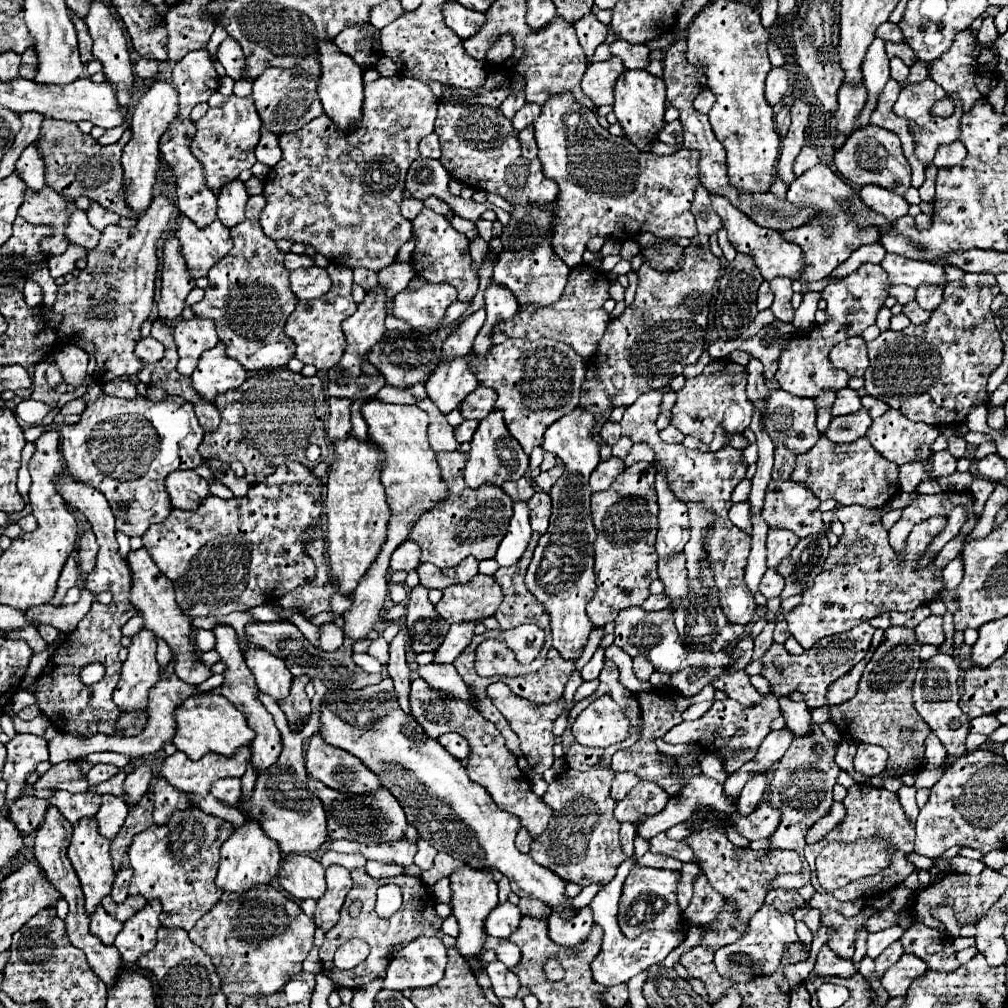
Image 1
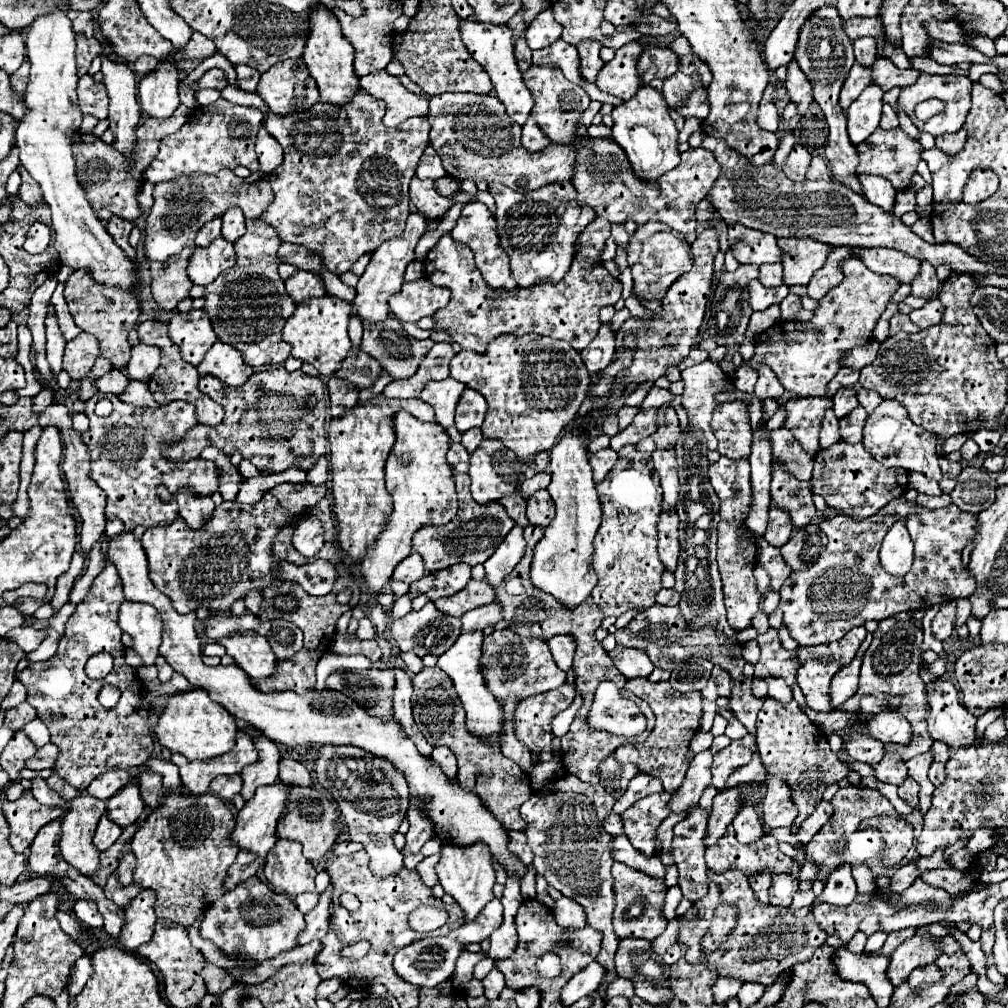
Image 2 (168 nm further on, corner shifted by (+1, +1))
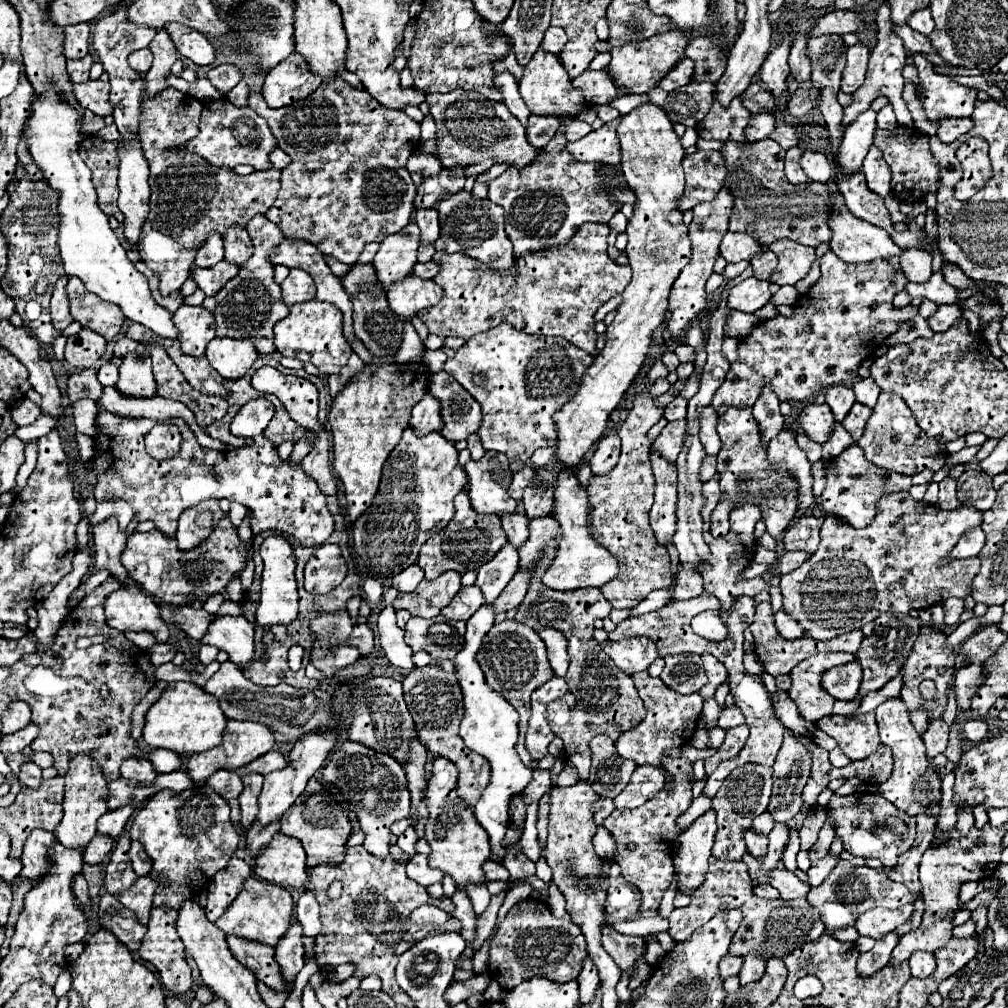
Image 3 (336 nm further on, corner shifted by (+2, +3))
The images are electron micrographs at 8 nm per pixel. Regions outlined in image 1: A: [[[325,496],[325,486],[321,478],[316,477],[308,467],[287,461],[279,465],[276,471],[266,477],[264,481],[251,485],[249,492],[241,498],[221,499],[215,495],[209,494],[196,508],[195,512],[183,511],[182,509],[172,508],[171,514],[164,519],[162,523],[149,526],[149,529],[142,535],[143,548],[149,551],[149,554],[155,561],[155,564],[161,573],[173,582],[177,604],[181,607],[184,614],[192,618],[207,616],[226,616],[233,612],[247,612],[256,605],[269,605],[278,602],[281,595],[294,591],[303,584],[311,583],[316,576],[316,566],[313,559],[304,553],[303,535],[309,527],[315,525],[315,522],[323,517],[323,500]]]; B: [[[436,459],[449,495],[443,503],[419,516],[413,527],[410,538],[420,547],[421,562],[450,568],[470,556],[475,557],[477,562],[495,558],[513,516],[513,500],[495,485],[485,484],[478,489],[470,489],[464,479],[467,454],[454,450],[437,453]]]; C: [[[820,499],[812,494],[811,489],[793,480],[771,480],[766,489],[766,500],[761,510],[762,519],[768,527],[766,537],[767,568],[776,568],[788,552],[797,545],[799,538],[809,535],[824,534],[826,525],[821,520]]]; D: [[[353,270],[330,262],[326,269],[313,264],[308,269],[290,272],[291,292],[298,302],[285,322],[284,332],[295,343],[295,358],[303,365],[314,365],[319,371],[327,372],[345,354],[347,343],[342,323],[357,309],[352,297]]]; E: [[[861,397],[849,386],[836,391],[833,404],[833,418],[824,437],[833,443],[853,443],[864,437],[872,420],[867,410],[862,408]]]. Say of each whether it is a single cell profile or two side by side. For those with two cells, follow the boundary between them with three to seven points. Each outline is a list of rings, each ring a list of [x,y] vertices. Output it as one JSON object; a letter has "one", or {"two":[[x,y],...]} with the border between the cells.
{"A":"one","B":"one","C":{"two":[[770,528],[786,528],[799,537]]},"D":{"two":[[326,269],[331,282],[329,290],[316,298],[298,300]]},"E":{"two":[[861,408],[855,412],[842,414],[834,418]]}}

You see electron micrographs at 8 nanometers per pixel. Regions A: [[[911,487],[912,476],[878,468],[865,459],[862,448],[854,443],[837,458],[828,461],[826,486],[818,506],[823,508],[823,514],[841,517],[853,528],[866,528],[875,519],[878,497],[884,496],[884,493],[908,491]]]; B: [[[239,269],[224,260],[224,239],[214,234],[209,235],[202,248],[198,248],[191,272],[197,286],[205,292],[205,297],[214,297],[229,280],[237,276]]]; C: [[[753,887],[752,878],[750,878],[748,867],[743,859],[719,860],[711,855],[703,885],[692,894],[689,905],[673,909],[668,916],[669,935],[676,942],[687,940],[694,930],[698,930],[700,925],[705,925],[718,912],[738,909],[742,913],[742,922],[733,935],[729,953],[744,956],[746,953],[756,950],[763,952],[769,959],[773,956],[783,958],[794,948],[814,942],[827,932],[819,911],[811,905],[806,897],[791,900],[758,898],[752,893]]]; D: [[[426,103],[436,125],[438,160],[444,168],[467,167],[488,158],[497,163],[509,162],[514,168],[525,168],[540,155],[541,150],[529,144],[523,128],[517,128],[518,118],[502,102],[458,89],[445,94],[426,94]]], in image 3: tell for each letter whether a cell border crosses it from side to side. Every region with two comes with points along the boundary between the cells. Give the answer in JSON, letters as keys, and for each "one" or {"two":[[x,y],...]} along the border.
{"A":"one","B":{"two":[[223,259],[211,267],[194,266]]},"C":"one","D":"one"}

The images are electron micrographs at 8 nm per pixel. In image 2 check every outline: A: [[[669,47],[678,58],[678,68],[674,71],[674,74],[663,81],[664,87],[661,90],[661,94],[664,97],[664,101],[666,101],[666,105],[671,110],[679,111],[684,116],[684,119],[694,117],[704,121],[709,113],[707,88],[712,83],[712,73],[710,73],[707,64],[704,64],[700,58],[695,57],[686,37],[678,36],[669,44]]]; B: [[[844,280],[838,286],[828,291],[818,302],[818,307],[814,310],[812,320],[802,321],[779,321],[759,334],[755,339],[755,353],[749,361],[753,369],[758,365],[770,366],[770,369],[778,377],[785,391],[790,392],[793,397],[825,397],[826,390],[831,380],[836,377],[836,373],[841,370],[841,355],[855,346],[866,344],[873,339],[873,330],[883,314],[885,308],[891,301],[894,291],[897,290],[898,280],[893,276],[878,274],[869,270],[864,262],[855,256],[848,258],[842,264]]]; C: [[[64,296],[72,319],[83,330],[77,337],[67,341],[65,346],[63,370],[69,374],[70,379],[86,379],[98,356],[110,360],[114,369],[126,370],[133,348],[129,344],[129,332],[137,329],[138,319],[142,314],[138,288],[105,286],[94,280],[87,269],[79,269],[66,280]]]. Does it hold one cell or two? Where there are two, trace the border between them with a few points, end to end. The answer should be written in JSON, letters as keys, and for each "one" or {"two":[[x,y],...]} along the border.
{"A":{"two":[[706,89],[703,87],[696,89],[685,100],[681,111]]},"B":"one","C":{"two":[[82,331],[86,331],[97,341],[99,355]]}}

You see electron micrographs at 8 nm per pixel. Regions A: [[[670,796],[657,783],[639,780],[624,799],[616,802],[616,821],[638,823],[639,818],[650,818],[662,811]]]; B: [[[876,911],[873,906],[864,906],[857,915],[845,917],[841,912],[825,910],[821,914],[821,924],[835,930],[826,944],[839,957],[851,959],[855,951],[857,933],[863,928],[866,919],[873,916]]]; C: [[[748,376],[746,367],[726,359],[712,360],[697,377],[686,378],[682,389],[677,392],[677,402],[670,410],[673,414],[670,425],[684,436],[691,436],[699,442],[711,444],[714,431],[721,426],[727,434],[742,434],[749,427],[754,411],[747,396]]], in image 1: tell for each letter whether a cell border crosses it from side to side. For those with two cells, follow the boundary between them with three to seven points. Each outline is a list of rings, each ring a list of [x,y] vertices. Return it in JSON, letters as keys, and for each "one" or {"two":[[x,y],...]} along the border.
{"A":"one","B":"one","C":"one"}

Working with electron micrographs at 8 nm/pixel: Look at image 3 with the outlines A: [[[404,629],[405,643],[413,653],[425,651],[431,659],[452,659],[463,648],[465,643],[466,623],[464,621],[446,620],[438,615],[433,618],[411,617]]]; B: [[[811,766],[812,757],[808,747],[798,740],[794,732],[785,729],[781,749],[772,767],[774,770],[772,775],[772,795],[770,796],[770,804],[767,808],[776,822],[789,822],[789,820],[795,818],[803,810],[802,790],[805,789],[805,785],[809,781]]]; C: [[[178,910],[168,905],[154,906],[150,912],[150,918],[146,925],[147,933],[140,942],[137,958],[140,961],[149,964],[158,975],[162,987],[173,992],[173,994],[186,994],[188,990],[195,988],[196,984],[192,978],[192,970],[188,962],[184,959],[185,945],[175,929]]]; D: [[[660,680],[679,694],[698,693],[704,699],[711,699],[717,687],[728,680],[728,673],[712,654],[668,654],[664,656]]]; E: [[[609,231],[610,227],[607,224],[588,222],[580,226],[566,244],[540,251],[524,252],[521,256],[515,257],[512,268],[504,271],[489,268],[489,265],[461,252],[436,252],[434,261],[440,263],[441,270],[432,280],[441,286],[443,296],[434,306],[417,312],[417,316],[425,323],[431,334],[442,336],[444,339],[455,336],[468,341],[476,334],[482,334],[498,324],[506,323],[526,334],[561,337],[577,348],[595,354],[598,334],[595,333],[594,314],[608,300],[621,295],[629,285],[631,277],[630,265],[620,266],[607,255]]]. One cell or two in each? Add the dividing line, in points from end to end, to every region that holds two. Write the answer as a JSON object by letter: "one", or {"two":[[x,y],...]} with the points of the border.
{"A":"one","B":"one","C":"one","D":{"two":[[700,655],[707,683],[698,693]]},"E":"one"}

